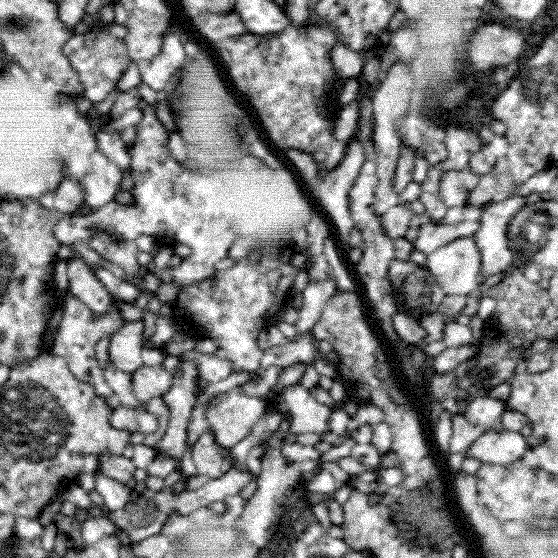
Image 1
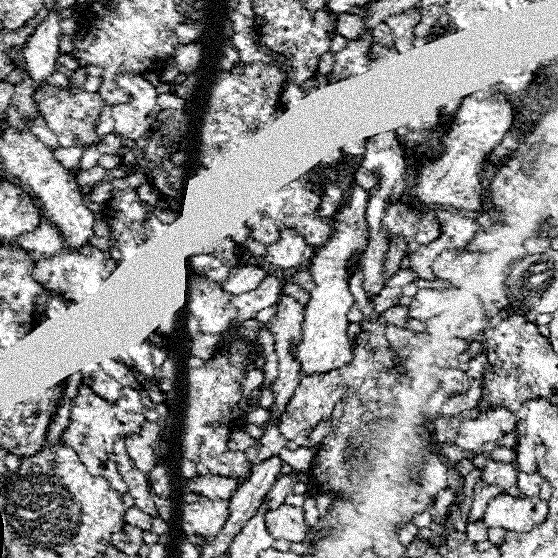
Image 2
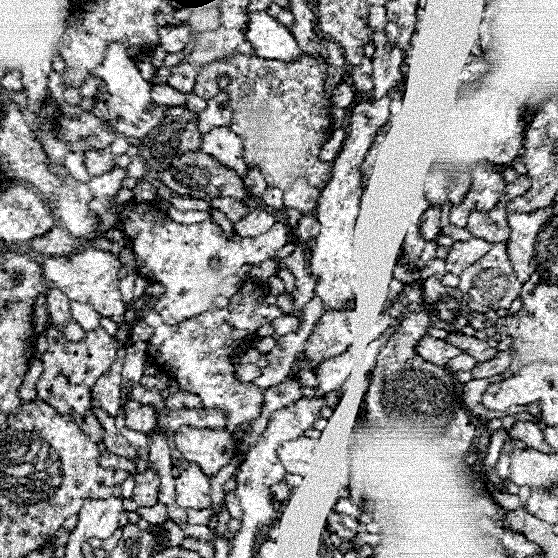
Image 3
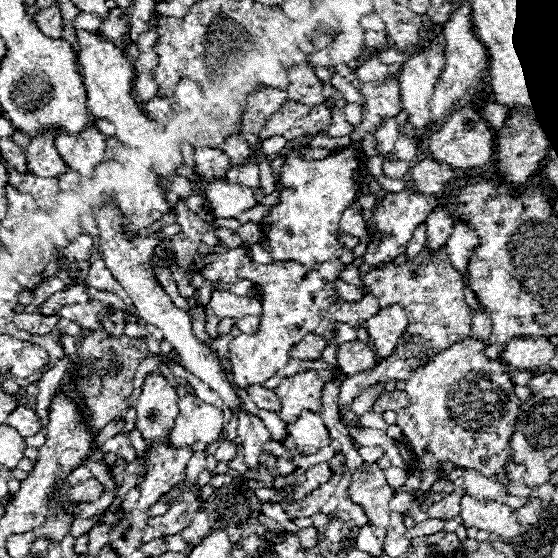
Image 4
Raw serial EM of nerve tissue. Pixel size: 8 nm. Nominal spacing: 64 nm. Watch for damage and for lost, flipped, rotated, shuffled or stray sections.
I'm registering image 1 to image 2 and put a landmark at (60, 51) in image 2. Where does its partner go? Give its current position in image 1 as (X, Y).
(91, 4)

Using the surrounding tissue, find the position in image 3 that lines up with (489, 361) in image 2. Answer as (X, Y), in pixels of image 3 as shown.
(520, 334)

